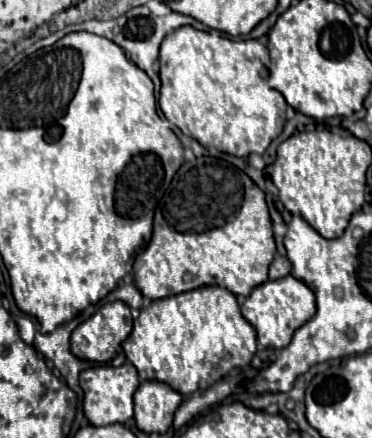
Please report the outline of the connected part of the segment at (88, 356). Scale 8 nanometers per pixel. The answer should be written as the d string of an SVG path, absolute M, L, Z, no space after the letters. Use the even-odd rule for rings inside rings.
M107 302L103 304L89 320L79 324L75 332L71 334L71 352L79 356L81 360L91 360L91 362L111 362L119 352L121 352L121 342L129 336L133 328L133 318L131 310L125 302Z

